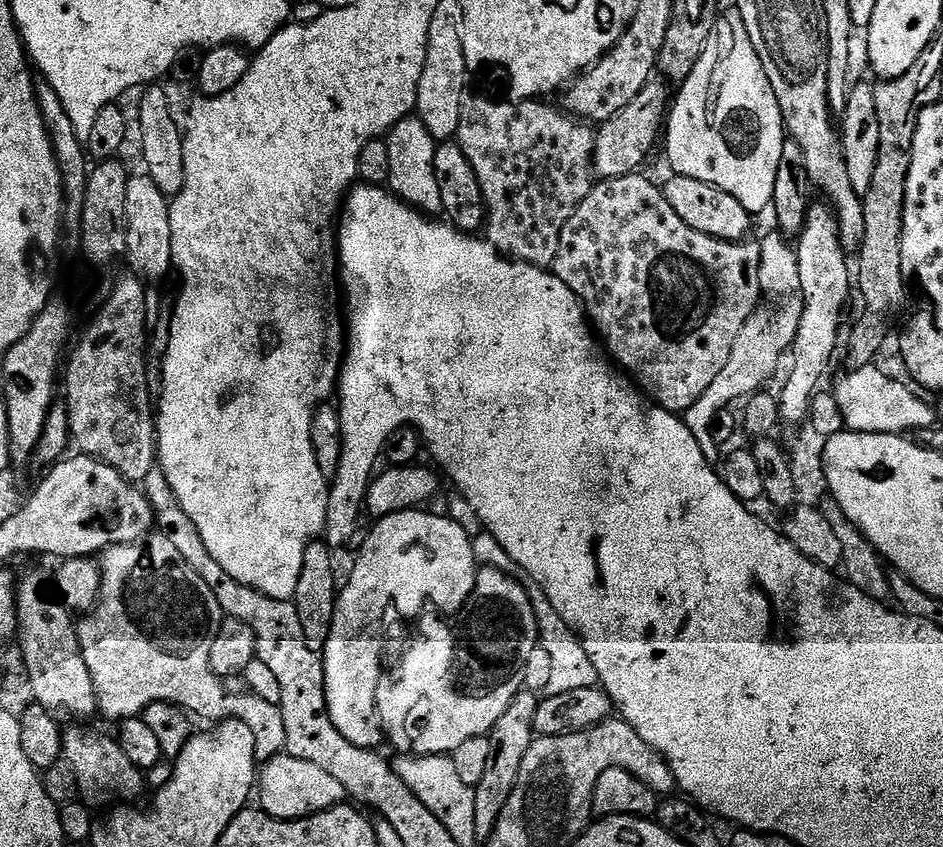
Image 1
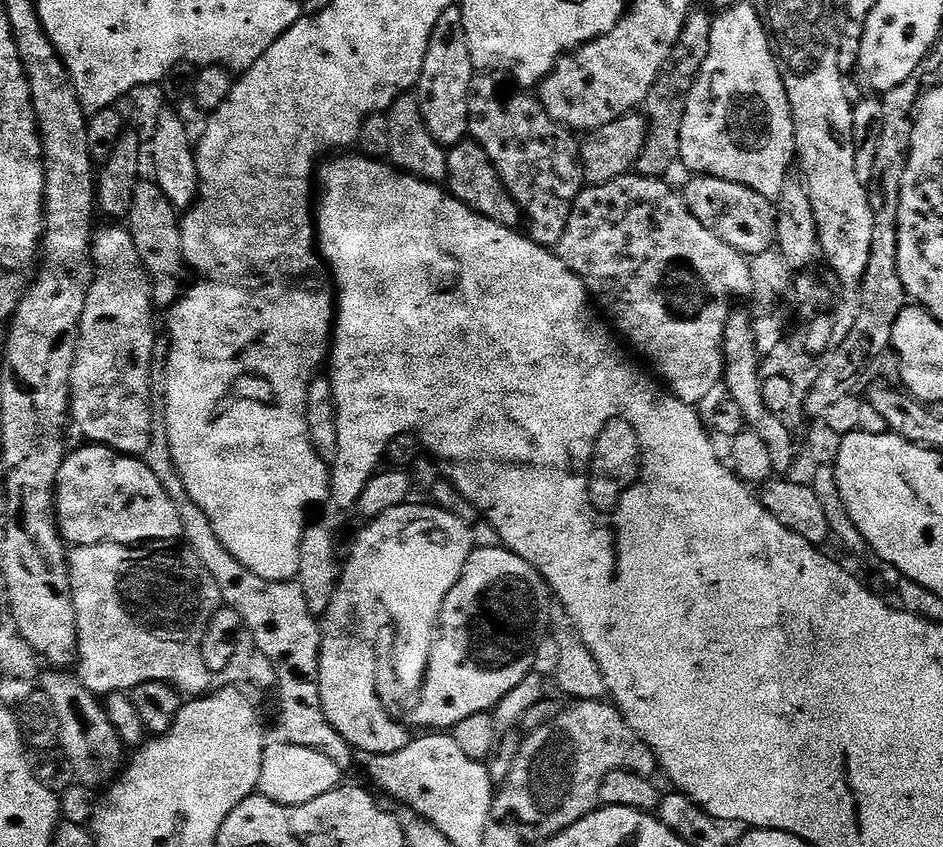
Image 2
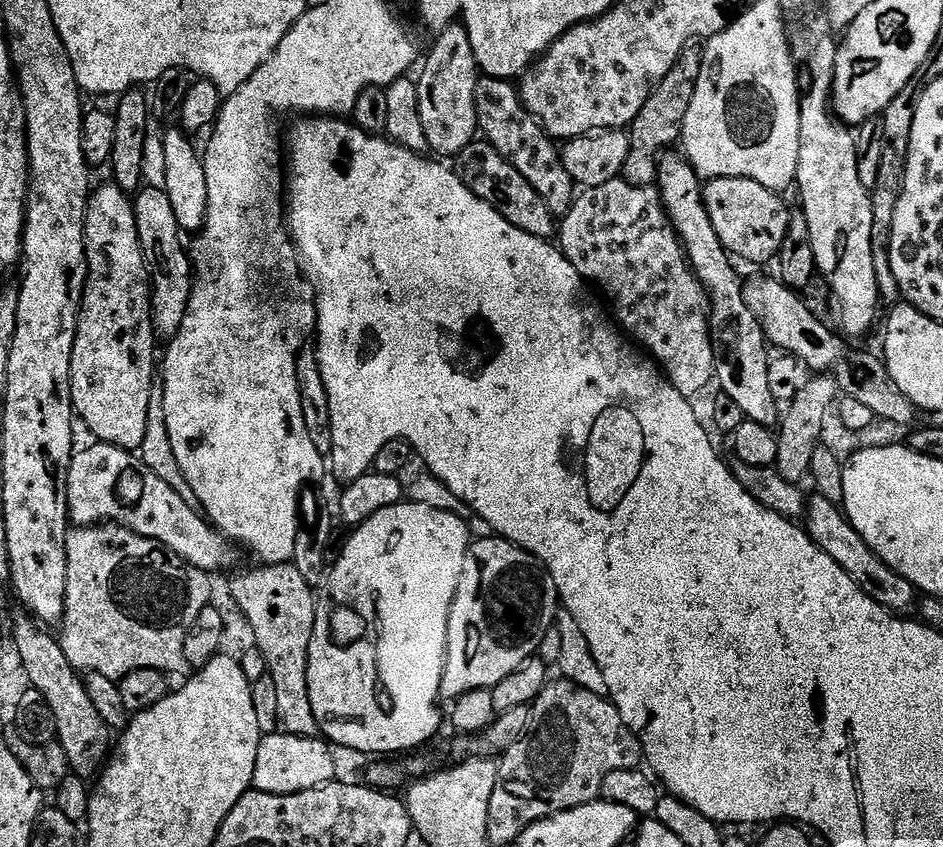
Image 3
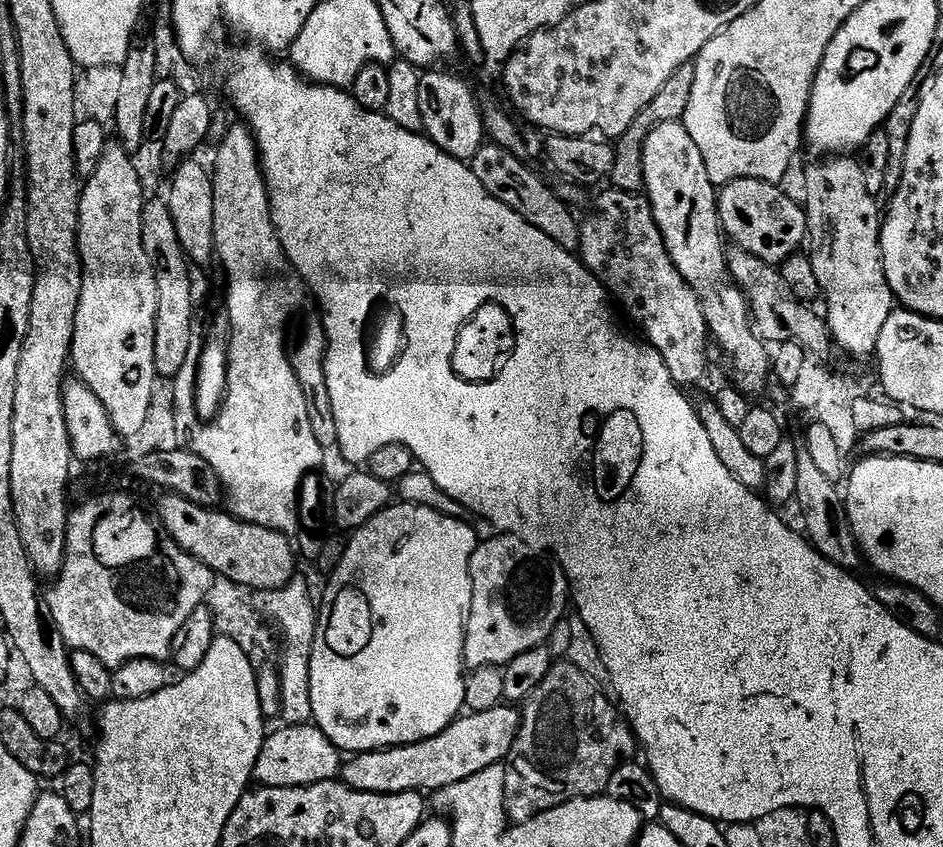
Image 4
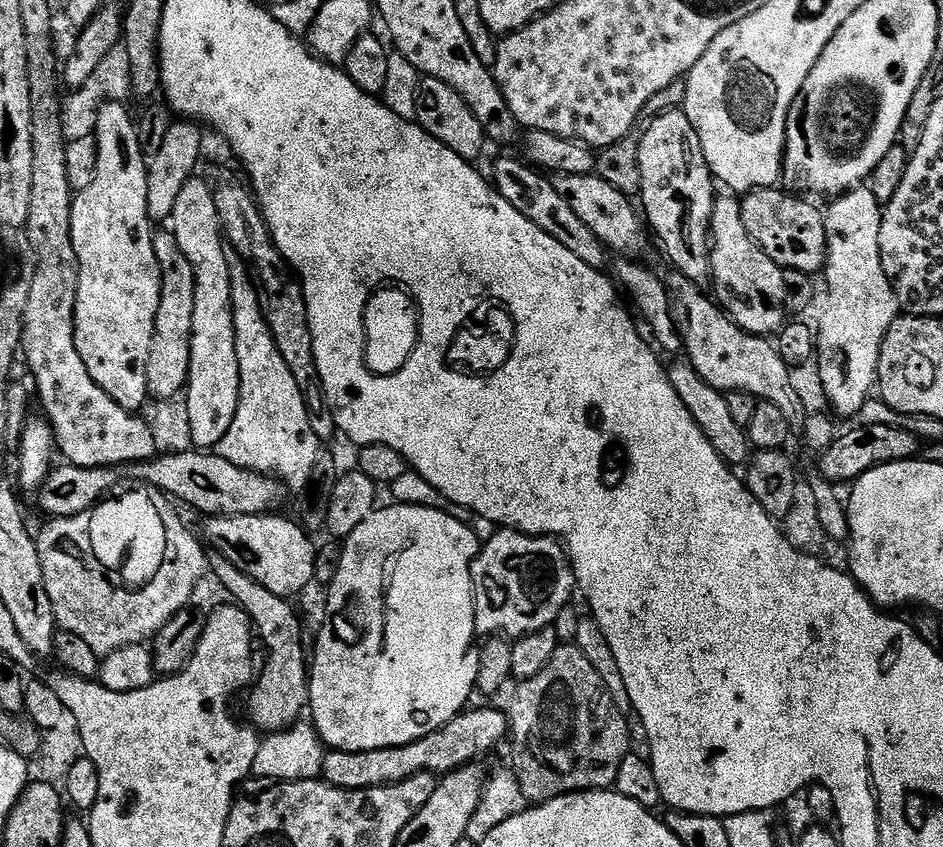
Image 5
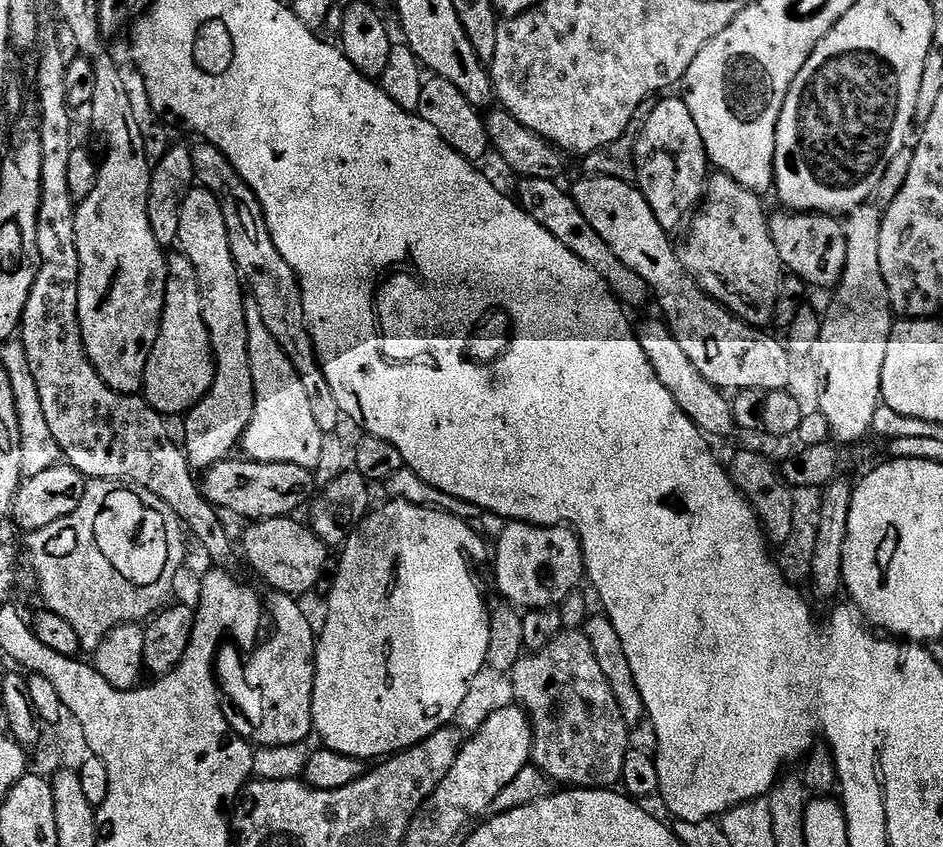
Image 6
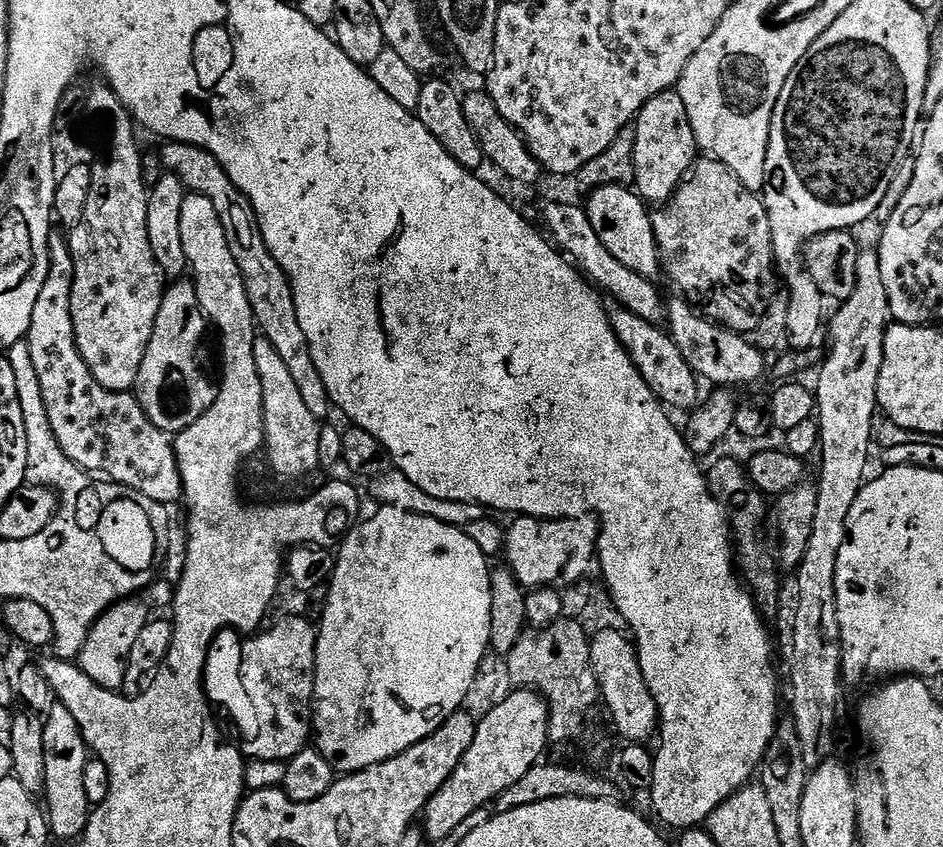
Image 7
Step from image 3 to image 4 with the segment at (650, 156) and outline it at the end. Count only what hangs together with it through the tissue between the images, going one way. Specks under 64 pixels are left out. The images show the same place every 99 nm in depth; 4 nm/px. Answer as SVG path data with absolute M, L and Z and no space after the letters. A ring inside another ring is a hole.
M695 63L678 66L678 70L674 70L674 74L670 74L666 86L662 86L662 90L654 98L654 102L650 102L650 106L646 106L646 110L642 110L642 114L638 114L638 118L634 118L634 122L630 122L627 130L615 141L616 154L610 177L611 187L615 191L644 192L644 147L646 146L646 138L650 138L650 132L662 122L683 121L686 106L690 106L690 94L694 91L695 73Z

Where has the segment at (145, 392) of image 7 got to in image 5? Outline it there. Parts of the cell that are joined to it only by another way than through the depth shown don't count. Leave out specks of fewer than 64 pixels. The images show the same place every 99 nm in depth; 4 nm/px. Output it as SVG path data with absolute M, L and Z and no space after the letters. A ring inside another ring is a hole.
M171 230L157 231L152 241L154 258L158 258L160 271L160 305L156 315L156 333L150 350L150 362L146 366L146 382L149 397L156 402L165 402L177 399L188 386L196 279L190 261L186 259L186 254L182 254L178 238L174 238Z

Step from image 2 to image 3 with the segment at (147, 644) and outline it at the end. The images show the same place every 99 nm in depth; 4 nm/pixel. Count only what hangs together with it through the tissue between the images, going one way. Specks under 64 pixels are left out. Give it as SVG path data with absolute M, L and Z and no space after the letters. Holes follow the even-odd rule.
M105 522L91 526L76 526L68 533L68 581L66 582L66 606L64 607L64 618L62 627L58 632L58 639L61 650L66 654L70 666L74 666L81 674L97 672L106 674L106 678L119 681L126 674L130 674L139 668L149 668L158 670L165 674L173 674L181 667L185 667L184 647L186 646L186 636L198 622L198 614L202 614L204 608L209 607L212 602L213 577L209 573L198 570L190 562L186 562L174 550L170 550L165 544L159 544L156 540L151 540L145 536L139 536L137 532L131 532L119 524Z

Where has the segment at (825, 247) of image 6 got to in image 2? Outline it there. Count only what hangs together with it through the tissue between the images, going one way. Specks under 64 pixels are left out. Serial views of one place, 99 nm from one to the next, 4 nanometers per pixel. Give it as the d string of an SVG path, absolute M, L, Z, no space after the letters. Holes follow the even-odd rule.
M702 176L691 177L692 181L682 191L684 205L698 222L710 230L741 255L751 258L773 247L776 238L776 210L773 201L741 184L726 182L722 178Z

